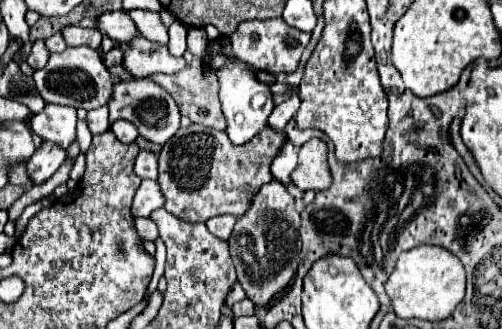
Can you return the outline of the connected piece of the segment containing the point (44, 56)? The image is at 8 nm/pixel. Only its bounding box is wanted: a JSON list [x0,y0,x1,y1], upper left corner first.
[26,41,50,69]

